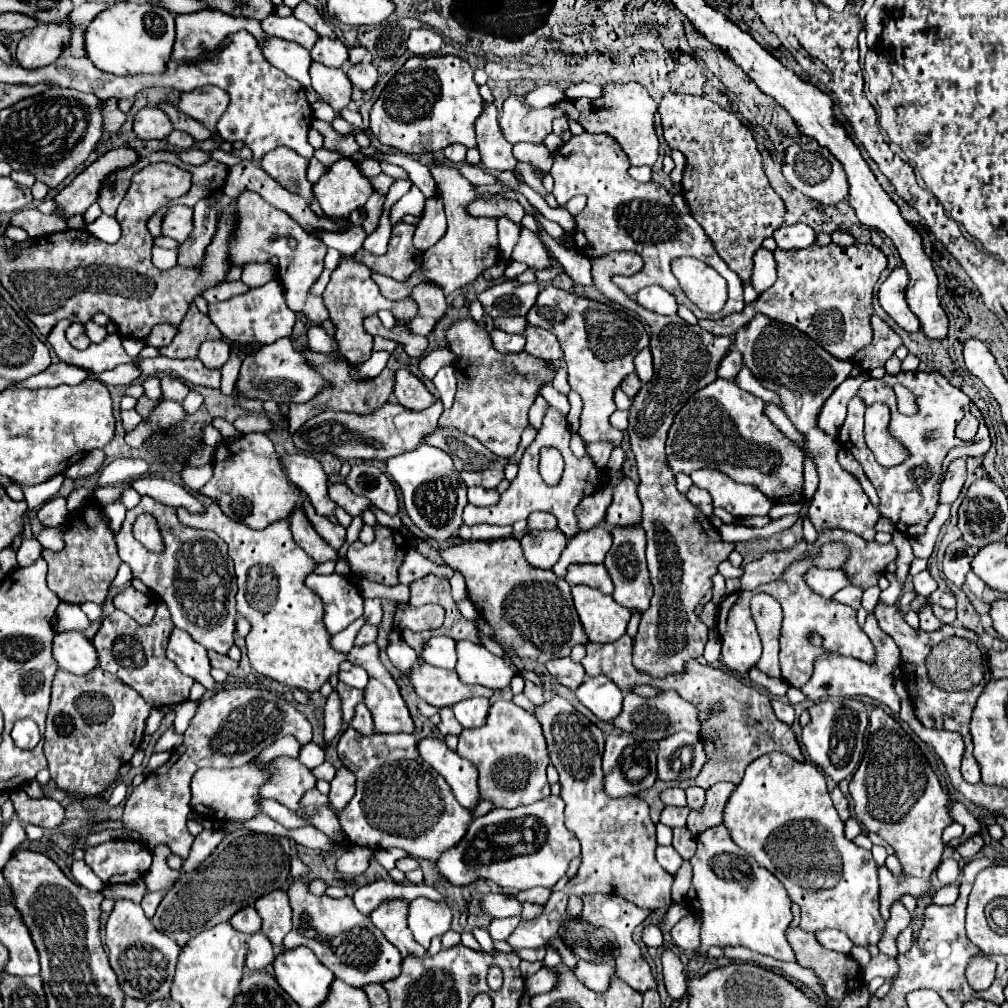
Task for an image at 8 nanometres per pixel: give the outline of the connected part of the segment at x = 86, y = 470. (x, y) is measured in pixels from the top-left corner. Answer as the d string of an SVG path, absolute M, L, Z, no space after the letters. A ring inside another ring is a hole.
M94 450L94 452L86 454L82 460L78 460L74 466L70 466L70 476L72 478L92 476L92 474L96 474L104 466L104 460L106 460L104 450Z

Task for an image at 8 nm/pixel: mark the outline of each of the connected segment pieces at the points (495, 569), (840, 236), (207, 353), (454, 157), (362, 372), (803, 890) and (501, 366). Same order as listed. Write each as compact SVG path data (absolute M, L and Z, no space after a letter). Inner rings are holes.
M514 538L490 542L462 542L442 552L444 562L466 580L468 598L484 618L496 642L518 658L530 658L546 664L552 658L566 658L576 644L586 644L588 636L572 604L570 586L552 570L530 566Z
M834 230L832 232L832 242L838 244L838 246L852 246L856 242L856 238L846 230Z
M206 342L202 344L198 358L202 360L206 368L222 368L230 358L228 344L226 342Z
M452 144L444 150L444 156L454 164L462 164L466 160L466 148L462 148L462 144Z
M386 350L372 352L370 360L364 362L364 364L358 364L356 366L358 370L354 370L352 376L356 376L356 378L374 378L374 376L378 376L386 368L388 360L390 360L390 352L386 352Z
M780 752L764 754L746 768L742 782L730 794L722 816L734 844L748 852L762 868L770 870L784 884L790 900L800 906L802 930L818 932L822 928L834 928L844 932L856 946L862 948L876 946L880 942L886 920L880 916L876 862L872 860L870 850L858 848L854 842L846 840L844 822L830 800L822 770L810 762L798 762ZM792 874L798 876L798 882L792 882Z
M472 318L456 320L446 330L446 340L456 352L458 390L450 410L442 412L440 426L456 428L486 444L498 456L512 456L518 448L520 436L528 426L528 410L534 404L544 384L552 384L556 370L546 360L538 360L528 352L502 354L494 348L490 334Z

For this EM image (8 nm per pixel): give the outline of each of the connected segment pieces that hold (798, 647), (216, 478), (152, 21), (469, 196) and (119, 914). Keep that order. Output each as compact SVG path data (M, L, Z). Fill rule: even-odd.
M824 544L822 552L816 558L802 558L796 564L792 564L784 576L780 576L778 580L770 582L770 584L762 584L756 588L756 592L766 592L770 596L774 596L782 610L784 610L784 620L782 620L782 628L780 628L780 668L782 668L782 678L796 688L802 688L810 676L812 676L812 664L816 660L818 654L822 652L838 652L842 656L852 656L858 658L866 664L872 664L876 658L876 650L870 642L870 638L866 636L866 632L860 628L858 620L856 620L856 610L838 602L832 602L828 598L822 598L818 594L814 594L806 582L802 580L802 576L806 574L808 568L840 568L844 564L848 556L848 550L840 544ZM812 634L818 634L822 638L822 648L816 648L812 644Z
M258 432L246 434L236 442L220 444L214 458L214 476L202 488L202 494L210 500L218 500L230 518L240 518L252 530L262 530L276 520L286 520L294 512L300 494L298 488L294 488L294 484L280 472L276 458L278 454L272 442Z
M114 4L96 14L86 26L86 56L92 64L112 74L154 74L162 72L174 44L174 16L160 6L138 4Z
M438 164L438 166L432 166L430 172L432 172L432 176L438 184L440 196L444 200L448 230L436 246L432 246L430 250L424 252L422 270L416 272L414 276L410 276L410 280L396 282L384 274L376 274L376 272L372 274L372 280L378 284L382 296L386 296L388 300L402 300L402 298L410 296L410 290L420 280L430 280L430 282L442 286L444 294L452 294L454 290L460 290L460 288L472 284L480 274L484 274L492 264L496 264L496 260L500 256L498 236L496 236L496 220L494 218L482 218L482 216L470 216L466 210L466 206L478 198L492 200L492 194L478 196L476 186L470 184L466 178L462 178L462 174L456 168L448 168L448 166Z
M126 898L114 902L114 910L106 924L106 946L110 966L116 972L120 988L126 996L140 998L144 1002L154 1002L170 994L170 984L174 980L174 968L180 948L166 934L156 932L152 922L142 912L140 904L134 904Z

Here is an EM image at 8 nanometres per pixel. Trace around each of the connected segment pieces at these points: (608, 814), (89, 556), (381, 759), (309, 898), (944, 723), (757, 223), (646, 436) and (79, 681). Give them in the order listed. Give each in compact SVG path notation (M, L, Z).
M554 696L550 702L536 706L534 714L544 728L550 760L560 774L560 796L566 802L566 828L582 844L582 864L576 878L570 880L564 890L550 896L538 918L518 924L518 928L508 936L506 942L514 950L544 946L558 932L558 924L564 918L566 904L572 894L616 894L634 902L638 908L648 910L668 908L672 904L670 890L674 876L668 874L654 858L656 826L650 820L648 804L638 796L610 800L602 792L604 734L562 696Z
M88 500L82 508L76 510L76 514L70 512L68 518L70 516L74 518L66 524L64 548L60 552L42 550L42 556L48 562L48 588L60 600L70 604L82 604L86 600L102 604L108 594L108 586L122 564L114 542L114 532L110 528L110 520L96 500Z
M348 726L346 732L340 736L338 754L340 754L342 764L348 766L348 768L352 768L352 772L356 774L356 794L354 794L354 798L350 800L350 804L348 804L344 810L334 810L334 812L336 812L336 816L338 816L338 822L340 822L340 828L342 828L344 836L348 838L348 842L350 842L352 846L366 846L366 848L370 848L370 850L384 850L384 848L396 846L396 848L406 850L406 852L408 852L410 856L414 856L414 858L438 860L438 856L440 856L446 848L458 844L458 840L466 834L466 828L468 828L468 824L472 822L470 812L468 812L466 808L462 808L462 806L454 800L454 794L450 792L450 786L442 780L442 776L438 776L438 772L434 772L434 770L418 756L418 752L416 752L416 748L414 748L416 742L418 742L418 736L414 736L414 734L378 734L378 732L374 732L374 734L370 734L370 736L362 736L362 734L358 734L352 726Z
M292 880L288 888L292 916L292 930L284 938L284 948L308 946L318 960L334 972L336 978L344 980L350 986L362 988L370 982L386 982L398 976L402 956L398 948L394 948L384 934L372 924L372 920L360 914L350 896L346 898L330 898L330 896L314 896L308 888L306 880Z
M878 604L876 610L874 610L874 616L878 618L878 624L880 628L894 638L894 642L898 644L900 652L902 652L902 664L900 664L900 670L902 670L902 682L906 684L906 690L908 690L908 696L912 698L912 704L914 704L914 714L916 718L926 726L926 728L942 728L942 730L952 730L952 732L958 732L966 744L966 750L964 750L964 758L962 758L962 776L968 780L968 782L980 782L980 766L978 762L974 760L972 756L972 740L970 740L970 718L972 718L972 710L976 706L976 700L978 696L982 694L984 690L984 684L982 682L978 688L972 688L970 692L944 692L944 690L938 690L936 686L932 686L932 682L928 680L926 676L926 666L924 666L924 660L930 652L930 648L934 644L938 644L942 638L948 638L954 634L954 628L952 626L942 626L940 630L936 632L922 632L920 628L914 630L912 626L908 626L902 618L902 614L896 610L896 606L884 606L884 604Z
M666 94L660 102L660 118L664 128L664 138L670 148L680 150L686 156L682 194L688 202L688 208L696 222L712 238L718 254L724 262L742 278L750 280L752 274L752 256L760 248L762 240L772 236L776 228L784 222L784 202L768 184L768 178L762 170L762 158L756 148L754 136L748 126L744 126L732 112L722 110L718 104L708 98L690 96L690 94Z
M610 252L602 258L592 260L594 286L606 298L620 304L622 308L634 310L650 326L650 350L654 356L654 376L648 384L642 384L640 392L632 398L630 406L630 442L636 456L640 484L638 496L642 502L642 526L646 530L648 546L648 570L654 586L654 598L650 608L642 614L638 634L634 638L634 666L652 676L666 676L670 672L682 672L682 664L690 658L698 658L708 642L710 628L702 624L694 608L702 596L712 588L712 576L718 572L718 564L728 558L734 550L734 542L724 542L704 516L686 496L676 488L674 474L666 468L666 432L682 404L702 386L714 382L718 360L732 346L730 336L714 336L700 326L686 324L680 316L658 316L628 298L610 276L631 276L643 267L643 260L636 252Z
M58 670L44 732L44 754L52 780L60 790L82 798L104 794L118 770L138 750L150 710L152 706L134 688L106 670L92 670L84 676Z

